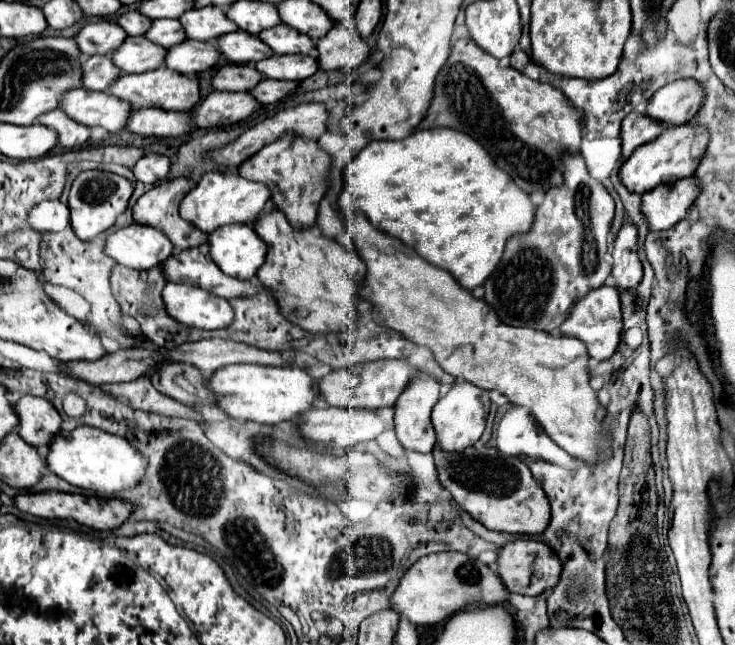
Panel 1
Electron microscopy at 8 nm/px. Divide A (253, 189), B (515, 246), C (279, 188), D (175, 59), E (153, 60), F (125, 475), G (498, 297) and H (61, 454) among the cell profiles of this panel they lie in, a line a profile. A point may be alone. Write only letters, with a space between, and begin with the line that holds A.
A
B G
C
D
E
F H

